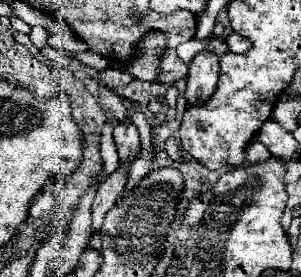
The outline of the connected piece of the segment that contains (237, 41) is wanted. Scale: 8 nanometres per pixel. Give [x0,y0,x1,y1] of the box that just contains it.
[226,33,252,53]

